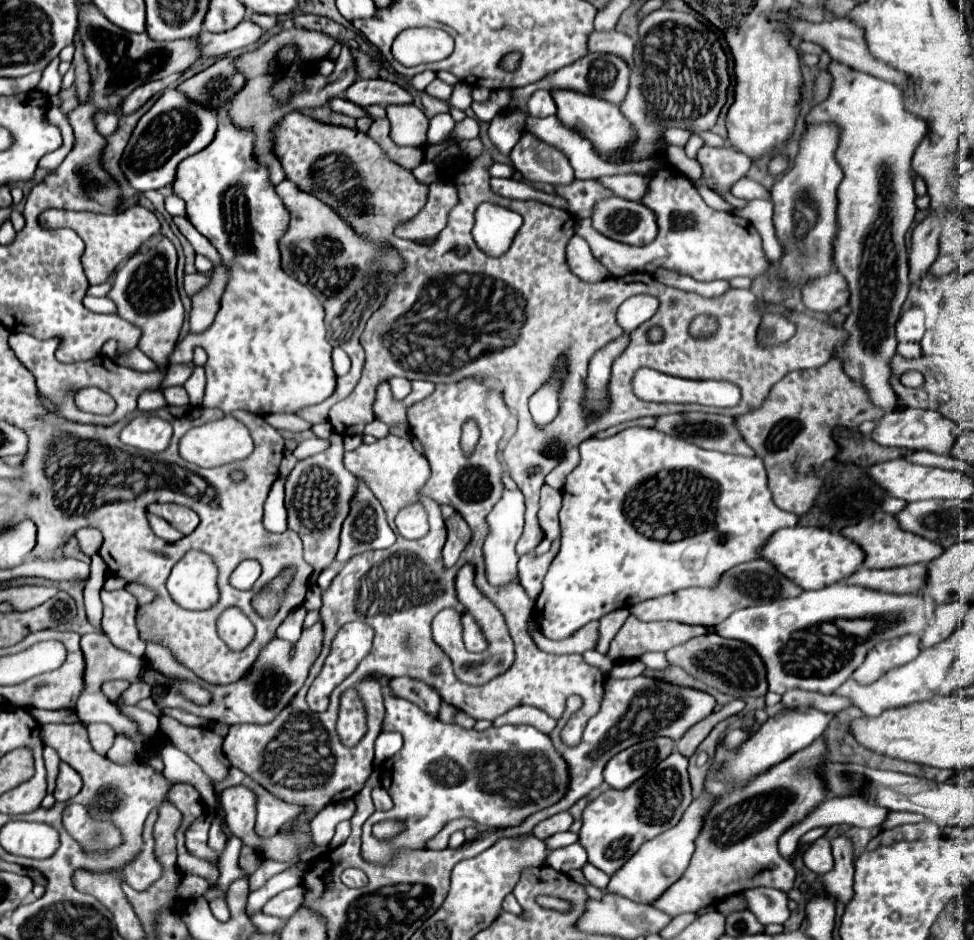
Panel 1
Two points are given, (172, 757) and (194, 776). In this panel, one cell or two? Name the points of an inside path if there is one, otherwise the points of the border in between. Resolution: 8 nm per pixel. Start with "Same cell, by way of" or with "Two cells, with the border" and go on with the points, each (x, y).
Same cell, by way of (183, 769)

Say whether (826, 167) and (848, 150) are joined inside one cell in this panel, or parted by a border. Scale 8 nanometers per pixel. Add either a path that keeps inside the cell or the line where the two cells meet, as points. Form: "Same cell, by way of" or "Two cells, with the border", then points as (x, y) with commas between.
Two cells, with the border (840, 124), (842, 133), (840, 133), (838, 149), (836, 149), (836, 159), (839, 166), (843, 169), (844, 178), (841, 184), (839, 184), (837, 193)

